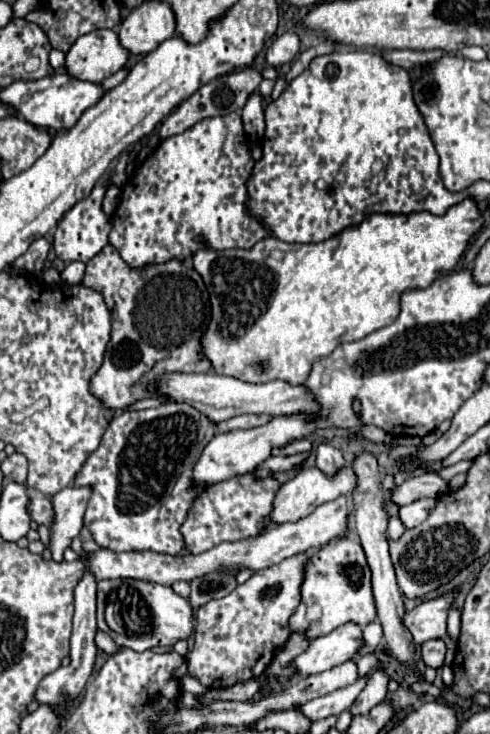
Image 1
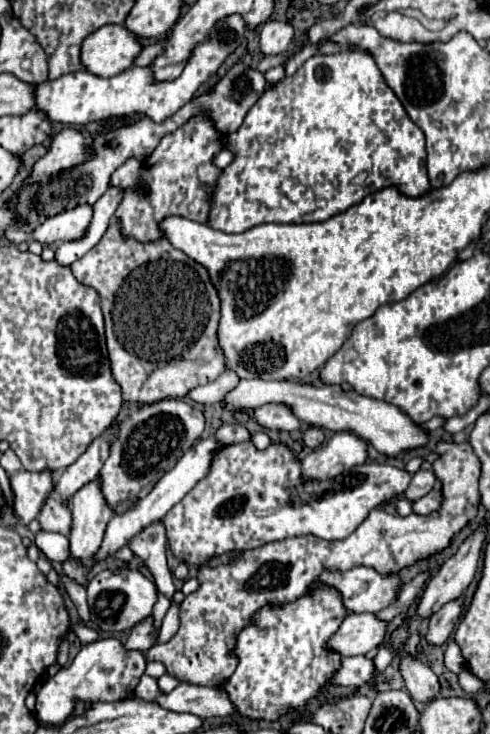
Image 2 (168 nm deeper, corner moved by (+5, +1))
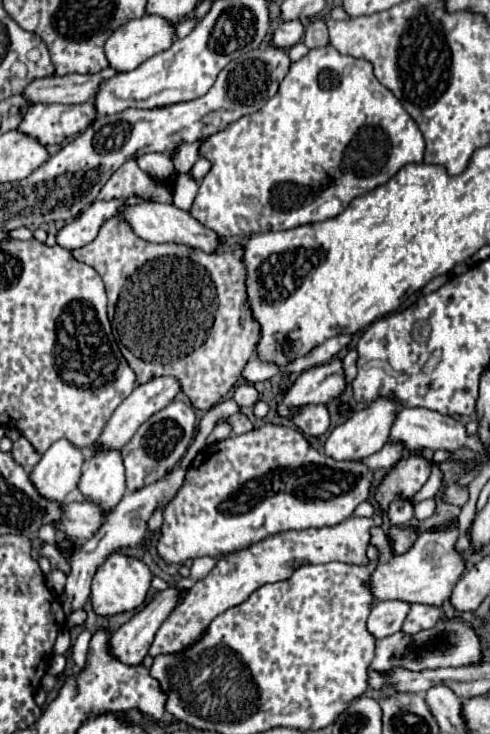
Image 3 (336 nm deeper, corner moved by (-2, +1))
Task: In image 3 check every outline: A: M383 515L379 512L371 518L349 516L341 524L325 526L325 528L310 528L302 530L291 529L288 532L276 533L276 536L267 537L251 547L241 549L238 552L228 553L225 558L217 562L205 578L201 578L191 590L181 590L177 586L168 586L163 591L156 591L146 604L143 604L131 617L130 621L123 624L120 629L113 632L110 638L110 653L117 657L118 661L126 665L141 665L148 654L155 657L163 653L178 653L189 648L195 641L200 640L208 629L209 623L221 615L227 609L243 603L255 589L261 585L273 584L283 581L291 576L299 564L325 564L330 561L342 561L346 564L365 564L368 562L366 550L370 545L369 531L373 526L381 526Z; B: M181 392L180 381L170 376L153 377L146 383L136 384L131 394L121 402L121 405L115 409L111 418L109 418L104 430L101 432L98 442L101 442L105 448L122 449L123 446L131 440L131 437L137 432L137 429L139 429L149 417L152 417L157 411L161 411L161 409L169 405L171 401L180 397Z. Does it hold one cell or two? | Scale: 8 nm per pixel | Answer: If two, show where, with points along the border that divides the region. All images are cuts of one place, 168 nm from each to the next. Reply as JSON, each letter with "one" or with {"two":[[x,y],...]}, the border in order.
{"A":{"two":[[188,590],[156,630],[148,648],[148,653]]},"B":"one"}

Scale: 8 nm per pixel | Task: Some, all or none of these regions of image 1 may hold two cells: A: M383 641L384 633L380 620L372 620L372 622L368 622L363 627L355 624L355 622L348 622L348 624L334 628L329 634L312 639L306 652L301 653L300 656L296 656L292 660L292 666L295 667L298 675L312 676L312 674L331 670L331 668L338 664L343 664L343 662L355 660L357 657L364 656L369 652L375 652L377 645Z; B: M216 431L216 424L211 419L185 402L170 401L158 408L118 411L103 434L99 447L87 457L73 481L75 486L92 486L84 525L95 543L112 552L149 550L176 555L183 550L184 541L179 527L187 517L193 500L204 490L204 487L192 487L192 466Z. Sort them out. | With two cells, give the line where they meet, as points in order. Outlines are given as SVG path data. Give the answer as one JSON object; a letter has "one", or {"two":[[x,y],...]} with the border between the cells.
{"A":{"two":[[362,627],[362,646],[357,653],[358,656]]},"B":"one"}

